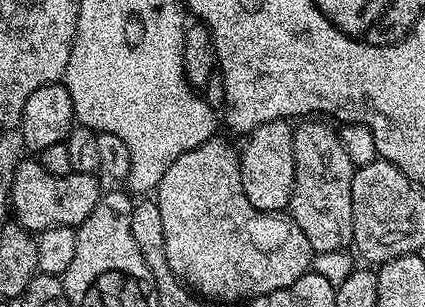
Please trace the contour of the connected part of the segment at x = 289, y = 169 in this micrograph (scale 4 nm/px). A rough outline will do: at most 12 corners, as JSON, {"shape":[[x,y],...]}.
{"shape":[[264,122],[240,148],[240,182],[261,212],[289,209],[294,128]]}

